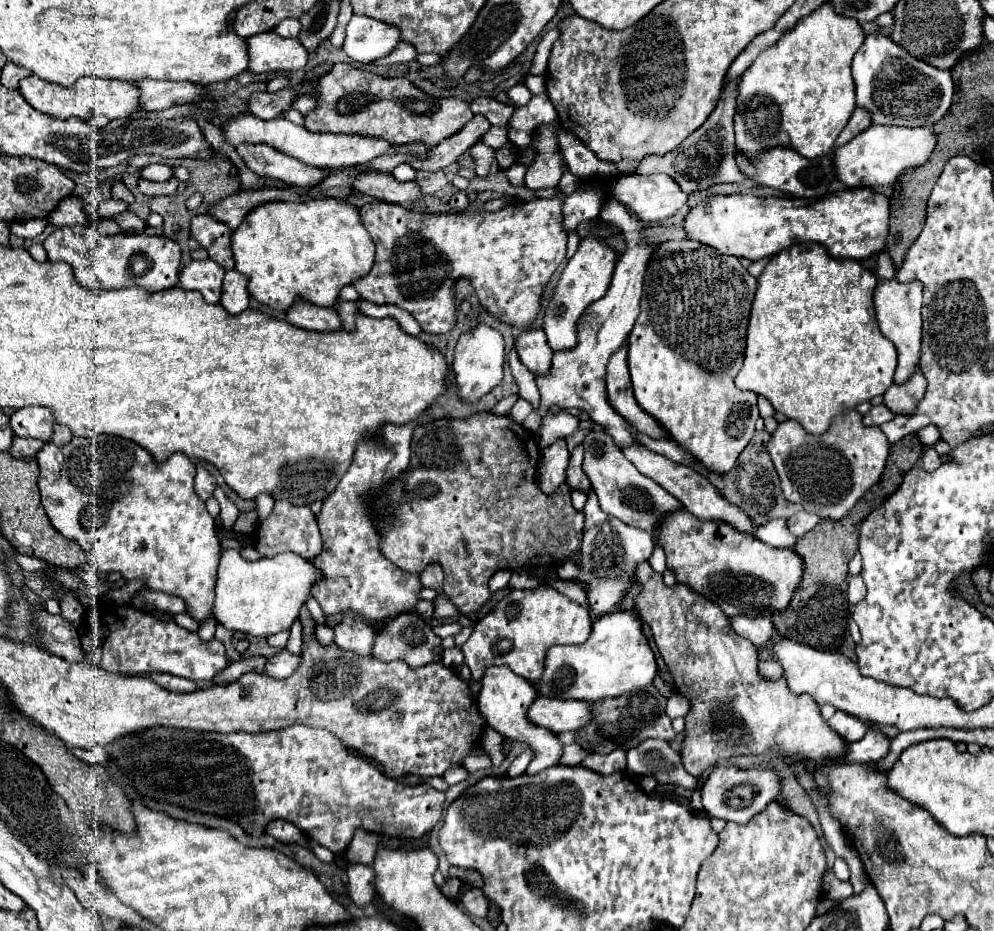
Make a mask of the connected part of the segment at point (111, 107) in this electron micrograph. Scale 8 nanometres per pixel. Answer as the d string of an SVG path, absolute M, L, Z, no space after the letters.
M30 75L20 81L20 93L28 101L28 105L54 119L78 117L90 121L94 115L106 115L110 119L130 119L134 113L138 113L138 101L140 101L140 89L136 85L100 77L82 77L78 85L66 89L62 85L42 81L38 75Z

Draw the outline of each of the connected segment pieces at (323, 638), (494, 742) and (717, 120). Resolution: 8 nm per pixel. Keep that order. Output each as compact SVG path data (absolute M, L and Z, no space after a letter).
M328 625L316 627L316 637L318 637L318 641L320 641L324 647L332 647L332 645L334 645L334 631L332 631Z
M487 727L486 729L481 745L490 757L492 764L498 766L504 759L502 751L503 737L491 727Z
M738 79L732 81L726 87L726 91L722 95L722 103L716 105L716 109L704 121L704 125L700 129L696 129L690 137L686 137L680 147L676 147L674 151L670 151L666 155L648 155L648 157L644 157L642 161L638 161L634 173L636 175L668 173L680 185L680 189L686 191L686 193L694 193L694 191L712 187L716 183L740 183L740 181L744 181L746 177L742 177L742 173L740 173L740 169L734 161L736 145L734 145L732 117L734 117L736 85L738 85Z

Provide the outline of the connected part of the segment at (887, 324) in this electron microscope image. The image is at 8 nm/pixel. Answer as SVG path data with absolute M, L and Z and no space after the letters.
M880 279L876 289L874 289L874 309L876 309L876 319L878 319L882 335L896 345L898 367L896 367L896 373L894 373L894 381L902 383L902 381L906 381L910 377L910 373L914 371L914 367L920 361L922 285L918 285L918 281L898 283L896 279L890 279L890 281Z

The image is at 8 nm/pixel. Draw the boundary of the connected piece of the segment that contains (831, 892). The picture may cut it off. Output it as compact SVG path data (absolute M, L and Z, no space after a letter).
M826 869L826 871L822 873L822 893L824 893L826 899L842 901L842 899L846 899L846 897L852 895L852 885L850 885L848 881L846 881L846 883L838 881L838 879L834 877L834 873L832 873L830 869Z

